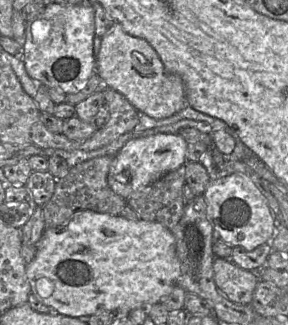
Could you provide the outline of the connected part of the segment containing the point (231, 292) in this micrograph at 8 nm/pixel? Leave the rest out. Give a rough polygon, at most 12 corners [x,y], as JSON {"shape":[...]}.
{"shape":[[215,257],[216,286],[230,301],[251,303],[256,271]]}

